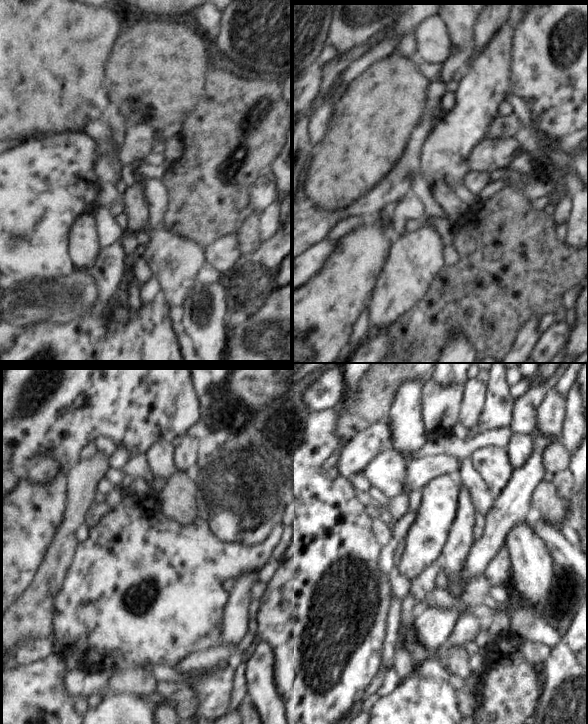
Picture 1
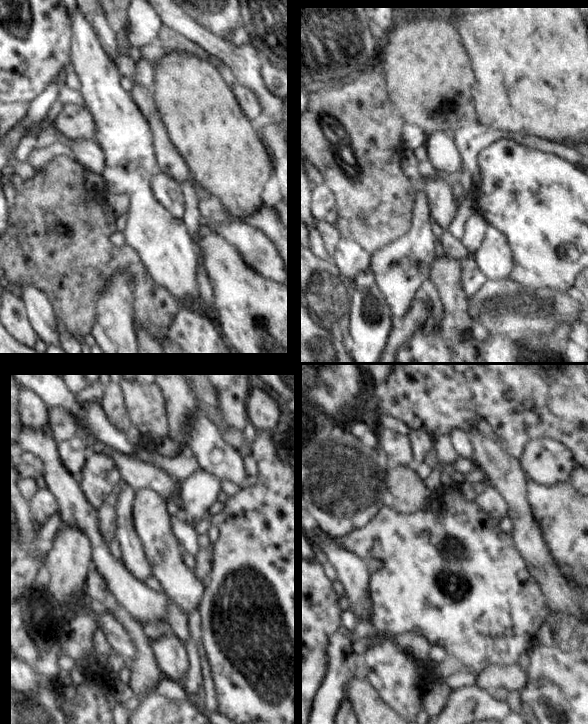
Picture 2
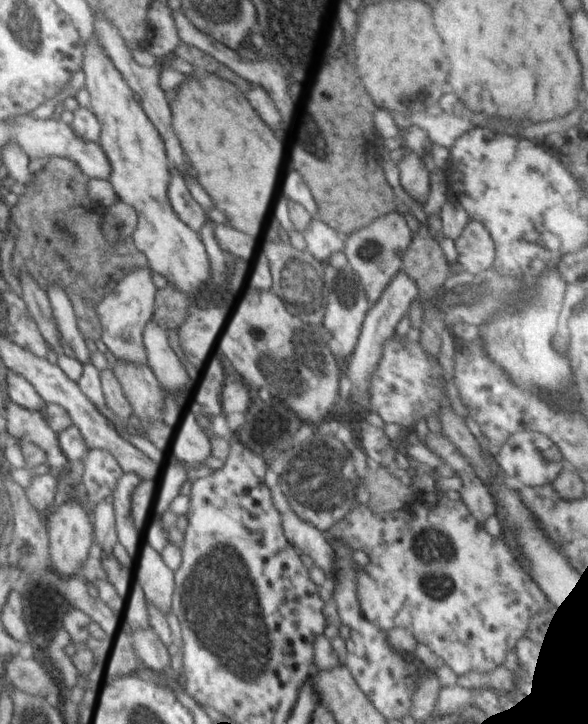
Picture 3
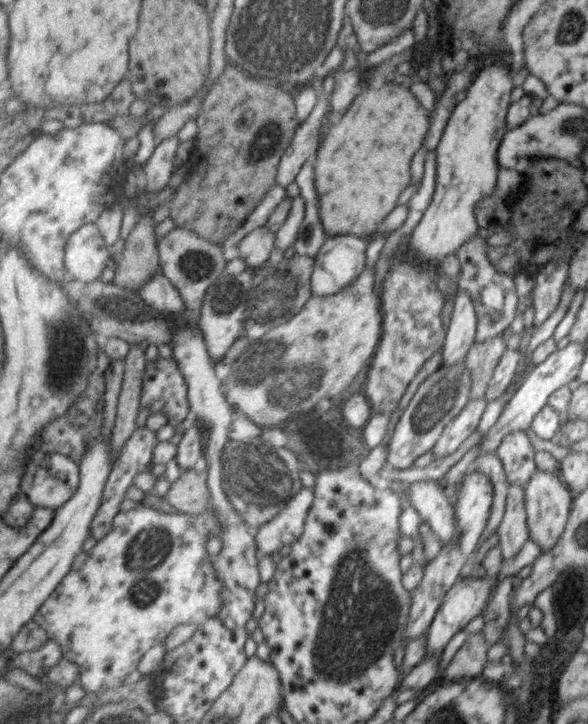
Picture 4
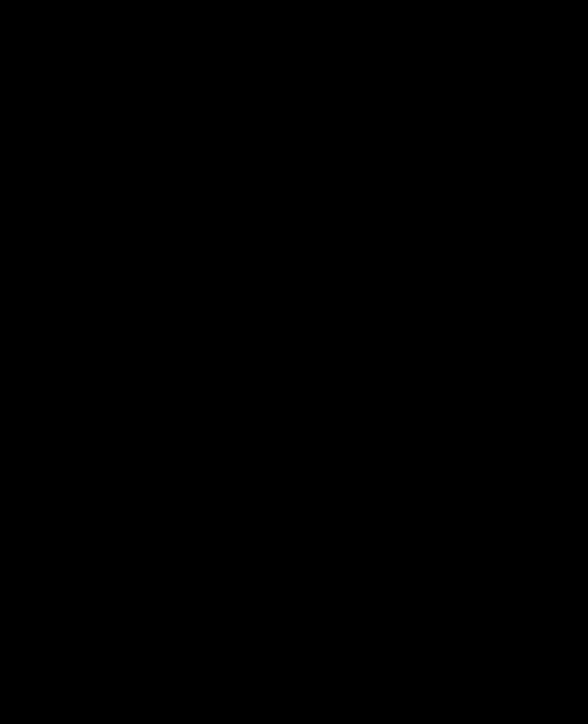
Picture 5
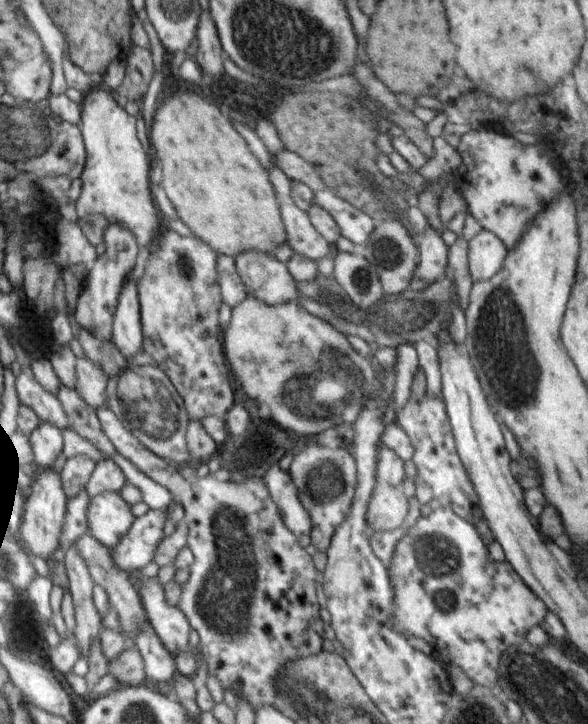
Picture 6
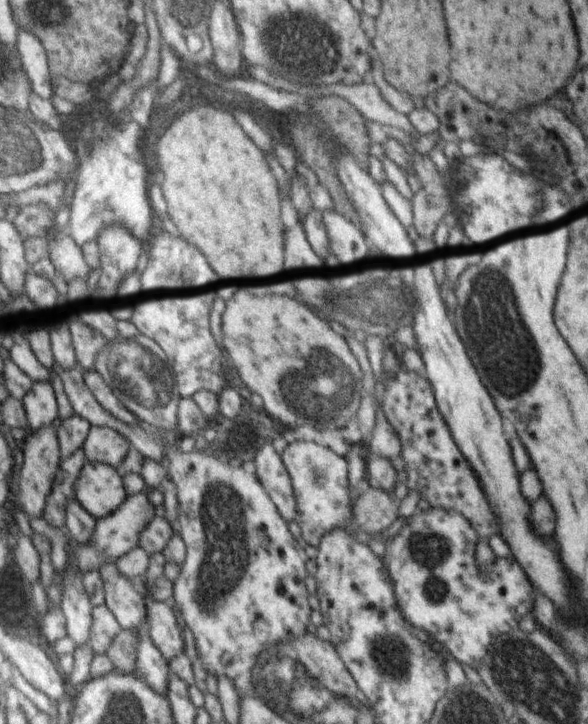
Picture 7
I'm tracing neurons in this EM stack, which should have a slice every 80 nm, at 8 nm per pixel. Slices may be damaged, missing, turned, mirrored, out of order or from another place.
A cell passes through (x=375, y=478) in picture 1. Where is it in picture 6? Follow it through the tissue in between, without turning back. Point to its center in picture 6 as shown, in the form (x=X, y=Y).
(x=138, y=549)

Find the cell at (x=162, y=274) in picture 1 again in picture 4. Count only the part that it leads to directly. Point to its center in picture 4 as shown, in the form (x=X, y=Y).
(x=190, y=264)

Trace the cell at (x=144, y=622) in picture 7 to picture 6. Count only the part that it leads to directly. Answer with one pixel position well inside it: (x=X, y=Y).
(x=122, y=594)

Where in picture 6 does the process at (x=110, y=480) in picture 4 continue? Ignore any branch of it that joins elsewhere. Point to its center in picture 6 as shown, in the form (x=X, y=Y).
(x=436, y=454)

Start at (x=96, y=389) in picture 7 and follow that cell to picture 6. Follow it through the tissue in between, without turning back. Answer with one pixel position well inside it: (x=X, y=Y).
(x=251, y=595)

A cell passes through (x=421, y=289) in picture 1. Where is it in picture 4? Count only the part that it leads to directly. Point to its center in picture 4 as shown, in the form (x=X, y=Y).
(x=466, y=165)

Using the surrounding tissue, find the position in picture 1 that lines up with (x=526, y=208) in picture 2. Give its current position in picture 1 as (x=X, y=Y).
(x=53, y=198)

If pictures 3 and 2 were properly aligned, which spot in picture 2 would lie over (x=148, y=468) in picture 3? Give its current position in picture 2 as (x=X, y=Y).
(x=142, y=475)

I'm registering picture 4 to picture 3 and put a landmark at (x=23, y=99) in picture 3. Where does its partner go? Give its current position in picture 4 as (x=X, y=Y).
(x=571, y=96)

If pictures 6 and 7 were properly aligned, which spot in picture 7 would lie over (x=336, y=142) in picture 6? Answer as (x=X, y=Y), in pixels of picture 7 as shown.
(x=342, y=151)

